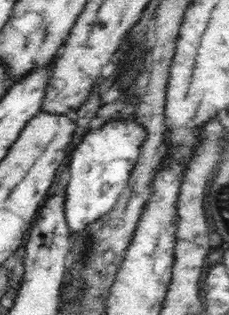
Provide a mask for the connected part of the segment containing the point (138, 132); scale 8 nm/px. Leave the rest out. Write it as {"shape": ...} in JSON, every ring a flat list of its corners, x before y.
{"shape":[[109,121,89,130,72,151,71,176,66,186,64,212,72,233,79,233,91,223,108,214,128,186,133,168,140,155,140,147,147,141,147,127,137,123]]}

